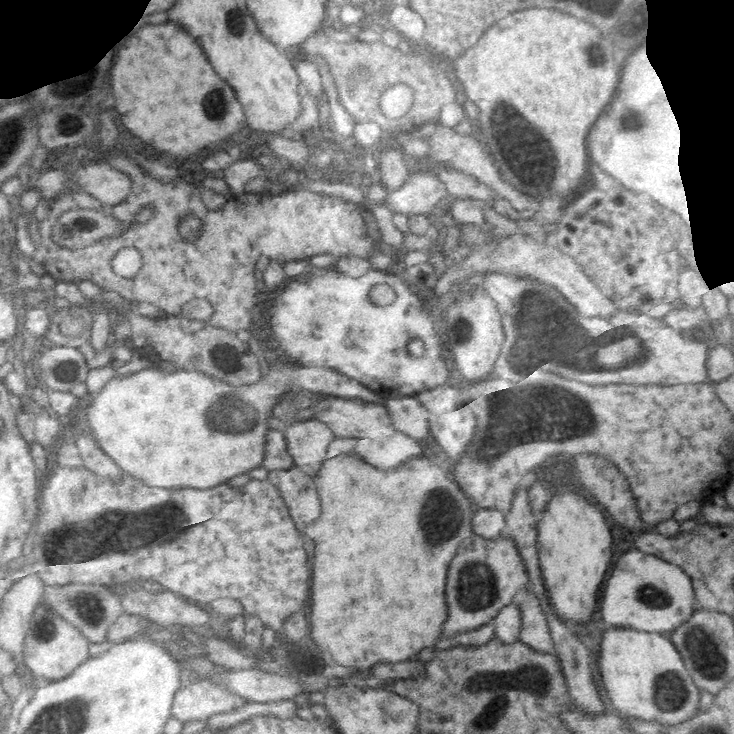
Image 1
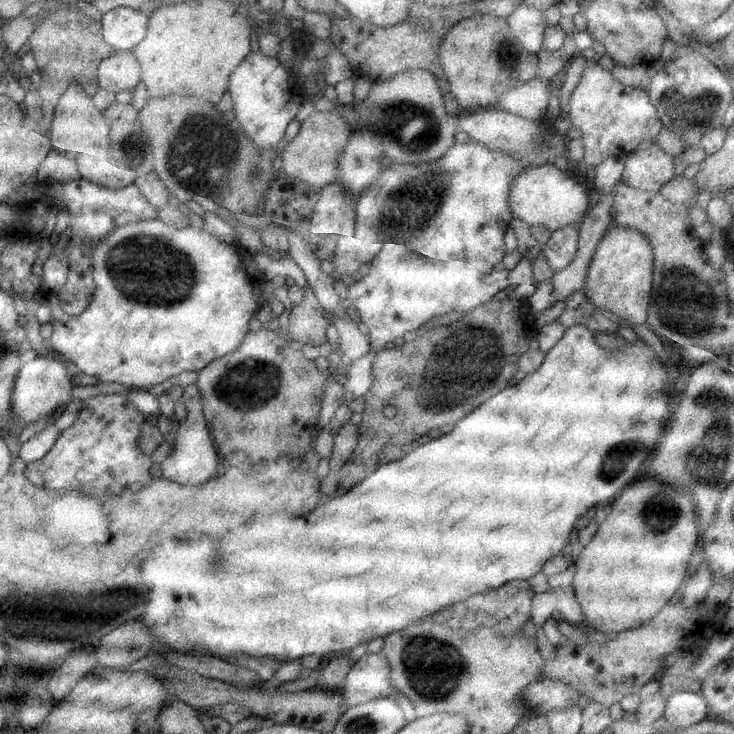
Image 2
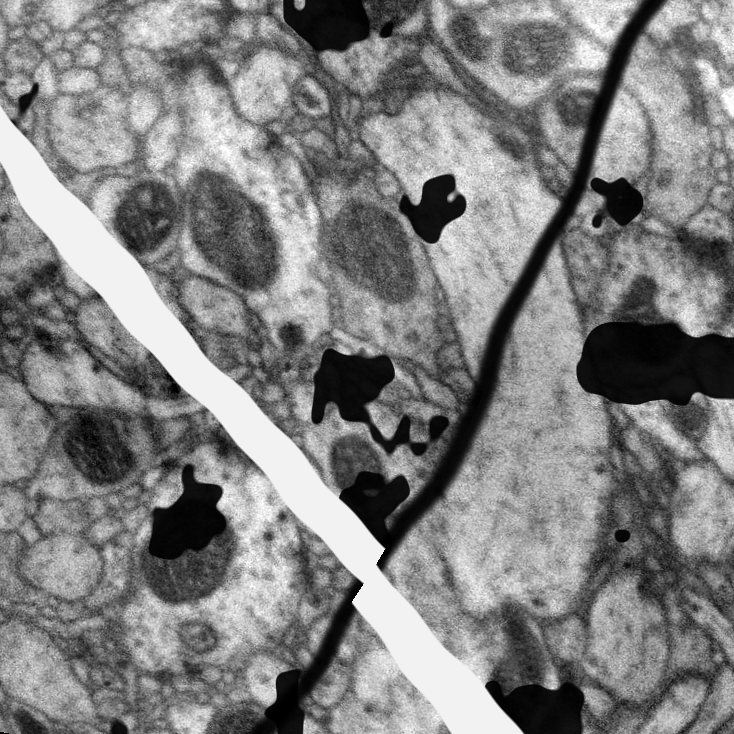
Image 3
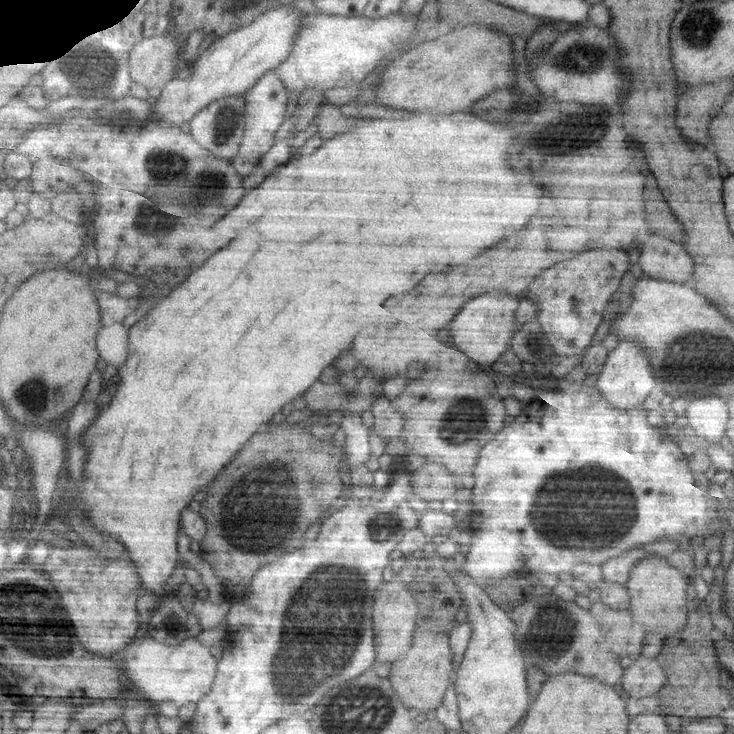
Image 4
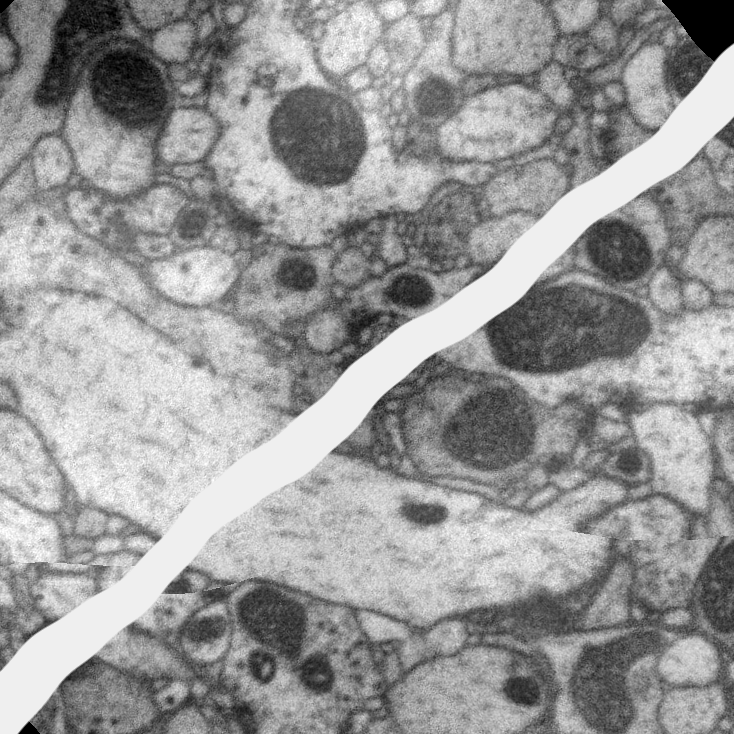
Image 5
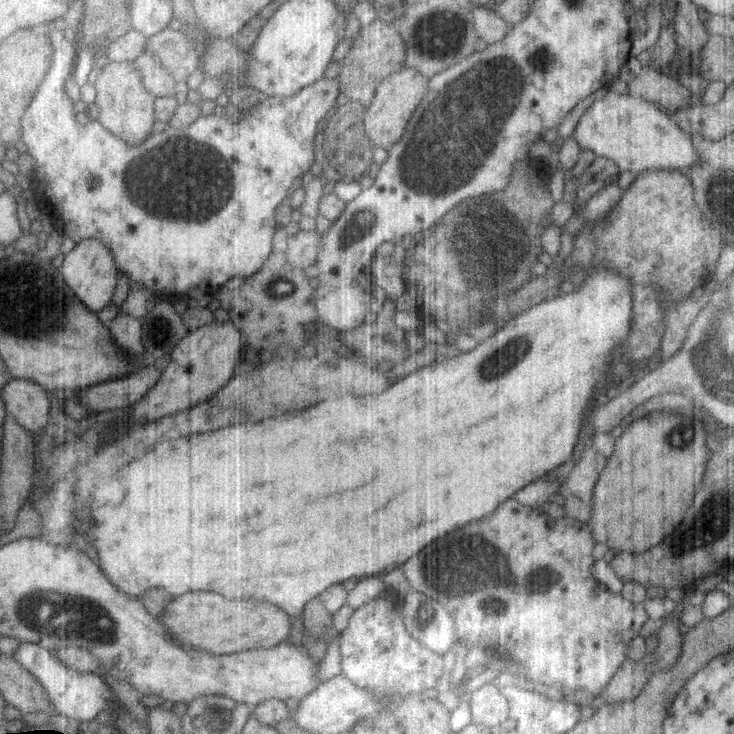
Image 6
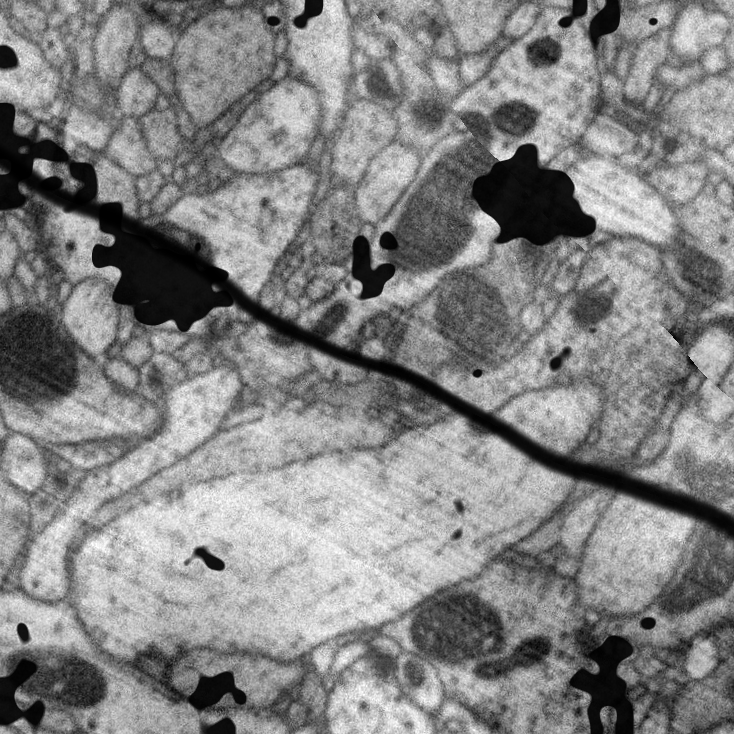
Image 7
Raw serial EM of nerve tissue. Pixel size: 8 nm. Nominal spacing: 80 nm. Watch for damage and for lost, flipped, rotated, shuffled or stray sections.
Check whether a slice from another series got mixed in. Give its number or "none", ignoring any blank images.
1

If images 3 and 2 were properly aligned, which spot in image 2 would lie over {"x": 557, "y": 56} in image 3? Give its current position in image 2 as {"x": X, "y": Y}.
{"x": 701, "y": 489}

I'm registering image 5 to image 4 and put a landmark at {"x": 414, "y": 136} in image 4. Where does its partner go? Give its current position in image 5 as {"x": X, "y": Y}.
{"x": 72, "y": 442}

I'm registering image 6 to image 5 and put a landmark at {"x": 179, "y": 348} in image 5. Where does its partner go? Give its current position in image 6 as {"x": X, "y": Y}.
{"x": 249, "y": 428}

